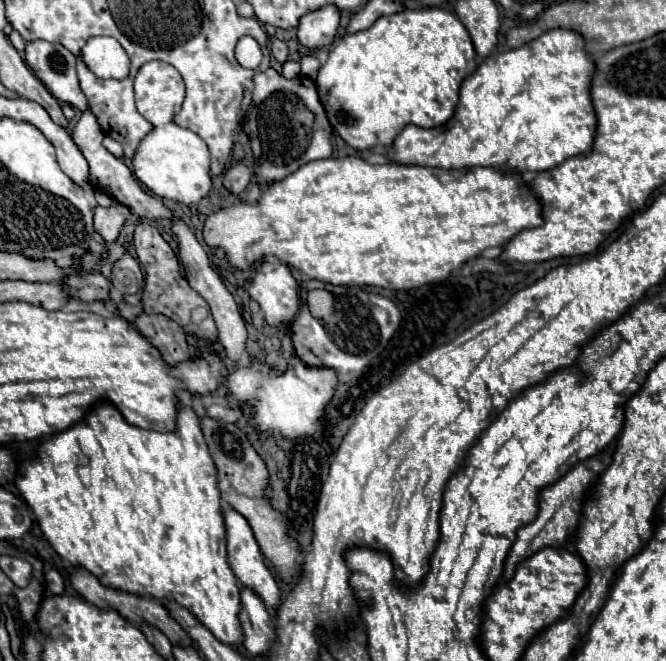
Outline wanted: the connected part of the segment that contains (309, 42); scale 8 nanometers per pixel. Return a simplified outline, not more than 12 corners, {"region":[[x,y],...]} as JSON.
{"region":[[333,5],[311,11],[297,25],[307,49],[331,45],[339,27]]}

